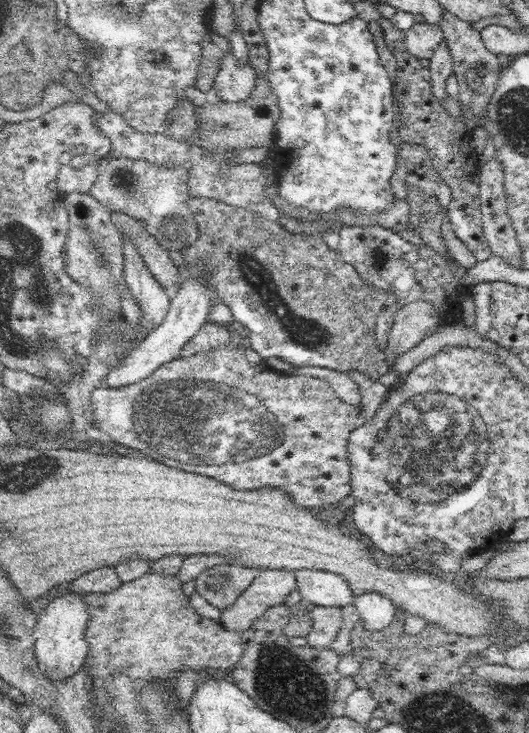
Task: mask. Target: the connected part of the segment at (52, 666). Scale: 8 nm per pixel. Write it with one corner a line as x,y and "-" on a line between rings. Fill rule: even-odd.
69,590
53,600
37,614
33,637
36,639
34,655
38,667
46,673
48,679
56,682
75,675
84,664
88,654
88,643
84,640
88,630
88,605
81,594

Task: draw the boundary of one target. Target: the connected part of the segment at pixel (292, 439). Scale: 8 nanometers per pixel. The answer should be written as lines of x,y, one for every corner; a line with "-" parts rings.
233,343
229,346
214,347
208,352
200,352
191,358
176,358
174,361
162,364
154,374
146,379
123,387
102,386
96,388
92,394
92,413
96,427
106,433
112,442
125,445
138,452
146,452
148,458
164,463
169,467
176,467
199,475
209,476
214,480
234,486
238,490
256,490
256,488
279,488
283,490
294,502
298,502
304,508
312,508
312,511
321,508
333,508
338,511
338,506
351,490
351,466
348,456
348,442
352,430
360,425
360,408
348,404
338,398
335,390
325,380
307,375
290,375
272,370
265,362
253,366
245,356
244,347

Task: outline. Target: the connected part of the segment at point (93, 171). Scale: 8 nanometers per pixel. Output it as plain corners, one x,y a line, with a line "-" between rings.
90,159
88,164
80,169
71,167
70,164
61,165
56,179
56,188
59,194
64,197
72,192
89,193
90,188
96,182
97,168
100,163
103,163
101,159

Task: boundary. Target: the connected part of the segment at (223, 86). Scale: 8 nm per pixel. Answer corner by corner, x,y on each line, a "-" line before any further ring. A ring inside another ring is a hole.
226,54
214,82
213,94
224,103
243,102
250,98
255,80
255,70
249,61
239,64
233,54

